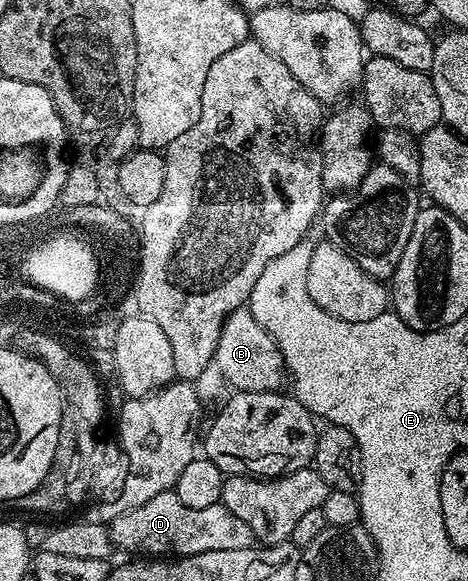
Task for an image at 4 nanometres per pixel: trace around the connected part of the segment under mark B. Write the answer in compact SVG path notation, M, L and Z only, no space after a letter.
M245 306L236 308L226 318L223 330L219 334L217 352L213 355L213 364L221 371L222 378L230 384L230 389L238 392L275 392L282 387L281 383L284 380L286 383L287 380L285 359L281 357L279 346L271 338L271 334L267 334L267 330L263 330L263 326L259 326L259 322L255 322L255 318Z

